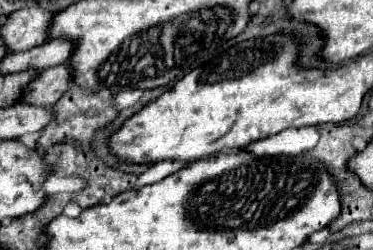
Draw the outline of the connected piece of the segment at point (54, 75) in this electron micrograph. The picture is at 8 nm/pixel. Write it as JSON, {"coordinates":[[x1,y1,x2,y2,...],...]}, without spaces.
{"coordinates":[[57,65,45,69,43,75,39,75,33,83,27,85,23,101,39,107,53,107,53,103,57,103,59,97,63,97,63,93,71,87,71,83,73,83,71,65]]}

